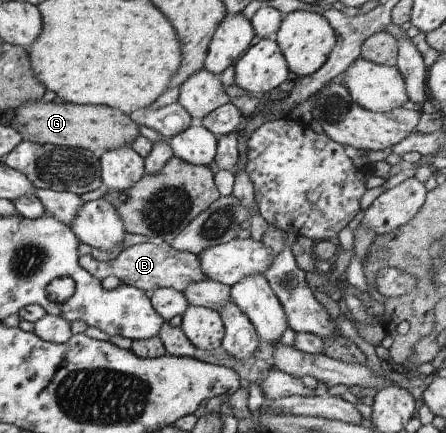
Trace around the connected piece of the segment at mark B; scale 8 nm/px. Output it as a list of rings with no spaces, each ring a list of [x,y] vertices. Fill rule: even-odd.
[[[168,240],[158,245],[146,242],[123,248],[115,259],[103,261],[87,254],[80,257],[78,262],[97,279],[103,280],[111,275],[120,279],[123,285],[139,288],[147,294],[157,288],[173,288],[184,293],[184,289],[190,283],[208,279],[201,271],[199,258],[194,253],[175,249]]]

